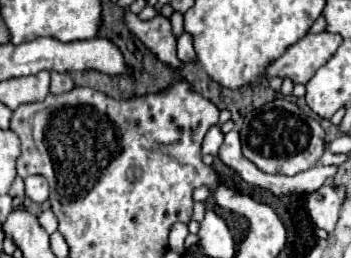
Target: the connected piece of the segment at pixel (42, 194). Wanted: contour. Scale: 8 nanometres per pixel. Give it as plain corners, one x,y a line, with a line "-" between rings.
27,176
25,178
25,194
33,200
33,202
45,202
49,198
49,184
43,176

